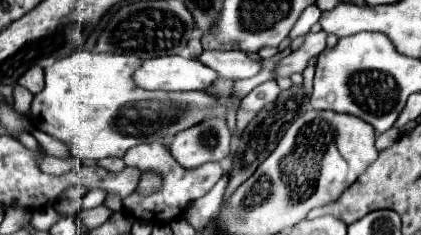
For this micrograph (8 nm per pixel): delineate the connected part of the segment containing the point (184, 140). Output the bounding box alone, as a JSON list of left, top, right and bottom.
[171,118,229,168]

